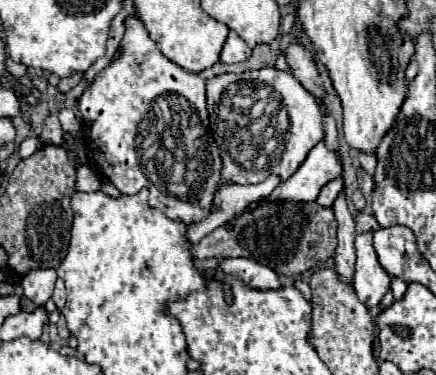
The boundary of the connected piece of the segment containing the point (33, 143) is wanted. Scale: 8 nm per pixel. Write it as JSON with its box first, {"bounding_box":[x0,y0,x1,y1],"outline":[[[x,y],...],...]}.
{"bounding_box":[18,137,41,159],"outline":[[[31,137],[22,141],[18,148],[18,154],[21,159],[26,159],[35,153],[36,149],[41,147],[41,143],[38,138]]]}

